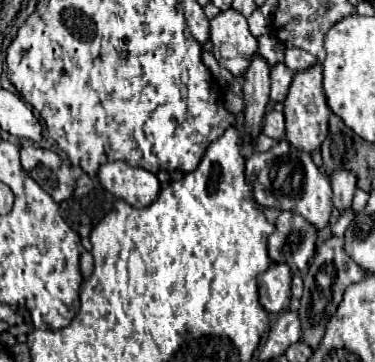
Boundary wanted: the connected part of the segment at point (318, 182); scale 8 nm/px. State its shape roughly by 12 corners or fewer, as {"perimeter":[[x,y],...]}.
{"perimeter":[[281,139],[247,159],[263,207],[323,229],[331,185],[311,155]]}

